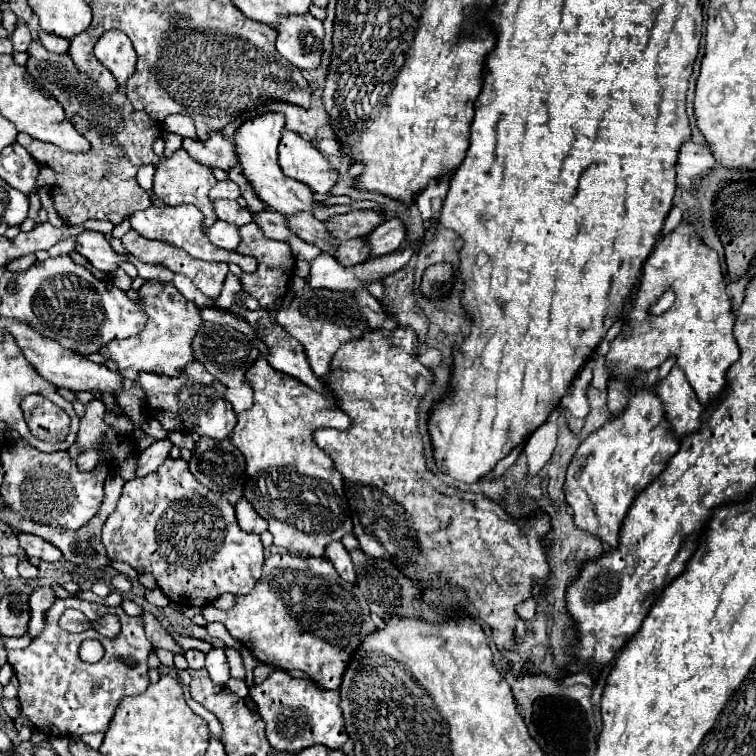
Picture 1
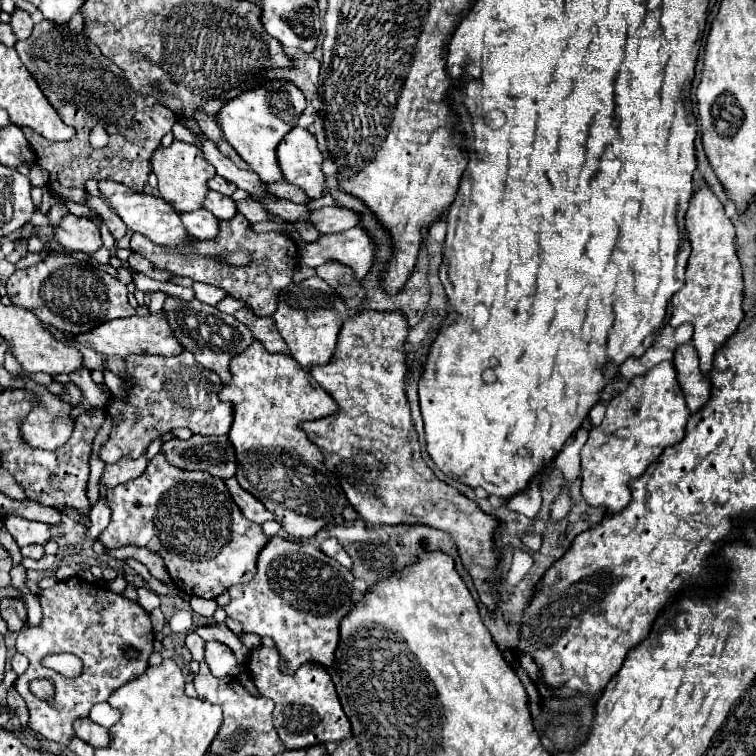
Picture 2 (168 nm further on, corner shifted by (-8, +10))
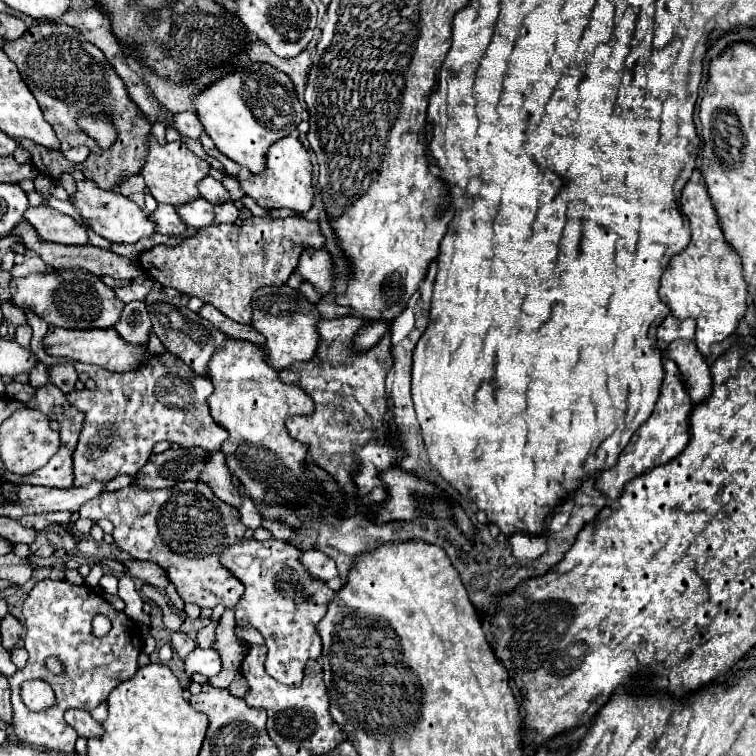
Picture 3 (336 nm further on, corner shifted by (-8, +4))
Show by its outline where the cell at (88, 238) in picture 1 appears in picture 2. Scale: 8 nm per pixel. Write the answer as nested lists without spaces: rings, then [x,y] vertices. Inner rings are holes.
[[[68,215],[56,229],[56,239],[70,251],[84,251],[96,253],[102,247],[100,229],[94,225],[92,219],[78,219]]]

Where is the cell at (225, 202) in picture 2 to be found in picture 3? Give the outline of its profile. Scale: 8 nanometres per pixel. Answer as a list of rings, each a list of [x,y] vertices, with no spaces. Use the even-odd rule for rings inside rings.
[[[196,199],[192,203],[184,203],[176,207],[176,213],[180,215],[184,225],[192,225],[192,227],[208,227],[212,225],[212,207],[206,199]]]

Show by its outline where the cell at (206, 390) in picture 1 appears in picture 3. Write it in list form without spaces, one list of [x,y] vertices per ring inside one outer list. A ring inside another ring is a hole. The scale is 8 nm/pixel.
[[[26,309],[26,321],[34,329],[30,349],[46,363],[71,362],[77,372],[90,375],[96,381],[92,391],[72,391],[66,395],[68,403],[84,413],[84,425],[80,431],[78,447],[72,455],[74,461],[74,487],[92,481],[110,481],[118,475],[134,475],[148,461],[152,447],[158,441],[178,443],[180,447],[200,447],[204,451],[216,451],[228,437],[228,433],[214,423],[206,399],[212,395],[212,381],[196,375],[186,363],[180,363],[174,355],[158,355],[148,363],[128,373],[110,373],[96,365],[83,364],[65,357],[48,357],[42,347],[42,337],[48,325],[32,309]]]

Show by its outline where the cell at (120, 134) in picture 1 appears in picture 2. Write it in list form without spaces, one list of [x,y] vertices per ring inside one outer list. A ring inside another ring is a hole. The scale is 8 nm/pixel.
[[[40,21],[34,25],[32,35],[26,41],[18,41],[14,49],[64,123],[76,129],[76,137],[70,141],[52,143],[30,127],[22,127],[38,157],[36,163],[50,171],[48,189],[74,203],[86,203],[88,193],[84,185],[88,179],[112,179],[134,191],[144,191],[144,183],[152,171],[150,159],[160,147],[160,139],[172,131],[176,115],[154,97],[134,93],[124,73],[84,33],[72,33],[66,27]],[[94,125],[102,125],[110,137],[104,149],[92,149],[88,143]]]

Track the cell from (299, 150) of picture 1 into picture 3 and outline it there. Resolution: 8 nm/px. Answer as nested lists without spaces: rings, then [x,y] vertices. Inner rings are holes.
[[[284,137],[268,147],[266,153],[266,171],[260,175],[248,175],[246,179],[238,177],[240,189],[252,197],[264,209],[292,209],[296,213],[306,213],[312,207],[314,189],[312,189],[312,163],[308,151],[296,137]]]

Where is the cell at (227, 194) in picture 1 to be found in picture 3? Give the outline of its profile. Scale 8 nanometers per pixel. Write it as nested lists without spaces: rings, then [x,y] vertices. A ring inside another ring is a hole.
[[[210,175],[204,177],[200,183],[198,183],[198,191],[200,195],[212,203],[212,205],[220,205],[220,203],[226,203],[230,201],[230,193],[226,191],[226,187],[220,183],[220,181],[214,181]]]

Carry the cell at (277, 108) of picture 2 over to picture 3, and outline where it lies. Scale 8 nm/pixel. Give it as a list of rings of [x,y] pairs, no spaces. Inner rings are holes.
[[[268,63],[236,67],[236,71],[226,73],[194,95],[192,103],[216,149],[254,175],[264,171],[268,147],[274,141],[290,135],[292,129],[296,129],[302,121],[302,105],[290,77]]]

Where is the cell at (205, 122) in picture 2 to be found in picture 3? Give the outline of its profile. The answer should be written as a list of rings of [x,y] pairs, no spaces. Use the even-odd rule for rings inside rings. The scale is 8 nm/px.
[[[176,113],[172,115],[172,123],[174,123],[174,129],[182,135],[182,137],[190,137],[190,139],[198,139],[200,133],[204,131],[202,125],[198,123],[198,117],[196,113]]]

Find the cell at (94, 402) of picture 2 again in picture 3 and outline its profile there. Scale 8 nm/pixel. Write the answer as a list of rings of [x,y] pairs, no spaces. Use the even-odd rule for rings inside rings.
[[[54,363],[54,365],[50,365],[48,383],[56,385],[60,391],[64,391],[64,393],[72,391],[76,381],[78,381],[78,373],[76,373],[72,363]]]

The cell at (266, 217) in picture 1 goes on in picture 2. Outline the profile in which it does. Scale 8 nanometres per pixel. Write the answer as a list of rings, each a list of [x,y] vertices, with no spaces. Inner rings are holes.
[[[254,199],[238,201],[236,207],[250,223],[262,223],[262,221],[268,221],[272,217],[272,213],[260,201],[254,201]]]

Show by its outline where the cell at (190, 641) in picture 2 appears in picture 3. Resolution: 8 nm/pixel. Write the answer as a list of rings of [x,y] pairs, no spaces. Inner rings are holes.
[[[176,631],[176,633],[170,635],[170,645],[172,645],[174,653],[180,655],[180,659],[184,659],[196,647],[196,643],[182,631]]]

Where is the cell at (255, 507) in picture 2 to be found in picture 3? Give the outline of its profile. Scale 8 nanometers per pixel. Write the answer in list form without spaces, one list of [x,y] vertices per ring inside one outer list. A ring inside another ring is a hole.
[[[214,451],[210,453],[198,481],[206,483],[212,493],[222,499],[224,503],[232,505],[232,507],[240,507],[240,495],[236,491],[236,487],[232,485],[232,479],[230,479],[230,471],[226,467],[226,459],[224,459],[224,453],[222,451]]]

